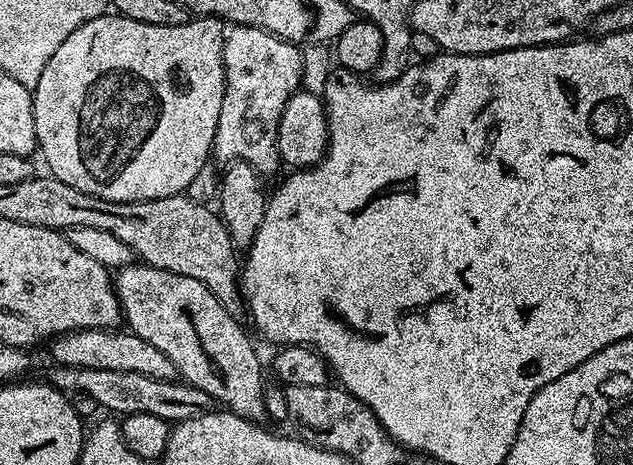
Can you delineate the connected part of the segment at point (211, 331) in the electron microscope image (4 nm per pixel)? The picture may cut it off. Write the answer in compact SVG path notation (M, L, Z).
M131 263L117 270L113 282L125 324L130 324L129 332L164 351L181 380L200 387L219 406L244 419L255 423L267 420L258 353L242 330L243 322L233 317L204 283L145 263Z

